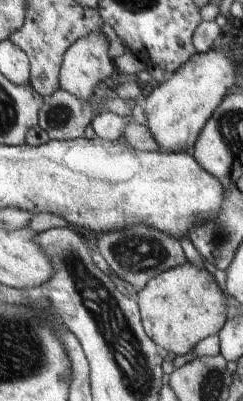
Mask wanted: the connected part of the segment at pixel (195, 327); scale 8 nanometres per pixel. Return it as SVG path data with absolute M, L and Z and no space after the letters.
M190 262L170 267L156 275L146 288L138 291L138 301L148 336L163 351L170 350L178 356L189 352L198 340L216 334L226 320L224 294L206 270L198 270Z

